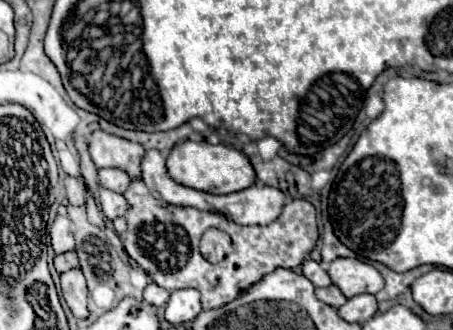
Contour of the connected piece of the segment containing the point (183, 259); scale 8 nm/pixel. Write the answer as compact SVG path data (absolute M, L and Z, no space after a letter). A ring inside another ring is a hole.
M142 180L130 184L124 192L128 200L128 210L124 214L128 222L124 248L132 260L162 288L178 290L178 288L196 288L202 294L202 306L218 308L228 300L234 300L248 284L260 280L260 276L280 268L296 268L300 266L312 252L318 240L316 226L316 210L306 200L288 200L282 208L282 214L268 226L240 226L226 220L220 214L200 212L196 208L180 208L168 206L154 196L150 196L148 188ZM208 228L218 228L230 234L232 238L232 254L218 264L210 264L200 256L198 242Z

